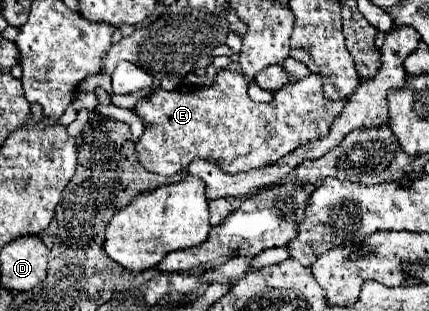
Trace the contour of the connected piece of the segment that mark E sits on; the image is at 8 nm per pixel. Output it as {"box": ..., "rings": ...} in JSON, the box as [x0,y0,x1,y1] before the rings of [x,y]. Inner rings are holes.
{"box":[134,69,344,177],"rings":[[[222,69],[218,71],[218,79],[214,87],[180,85],[174,91],[158,89],[150,99],[140,101],[134,107],[134,111],[144,123],[150,123],[150,127],[144,129],[142,139],[136,143],[136,151],[140,155],[140,163],[150,173],[168,175],[168,177],[180,173],[180,169],[186,169],[196,159],[214,159],[230,175],[238,171],[260,169],[270,163],[276,163],[280,157],[288,155],[300,145],[310,143],[310,139],[318,139],[326,135],[326,131],[330,129],[330,123],[334,121],[334,115],[342,111],[342,103],[344,101],[338,101],[338,103],[328,101],[322,95],[320,75],[308,75],[306,79],[298,83],[282,87],[280,91],[274,93],[272,103],[254,103],[248,97],[248,79],[242,73]]]}

